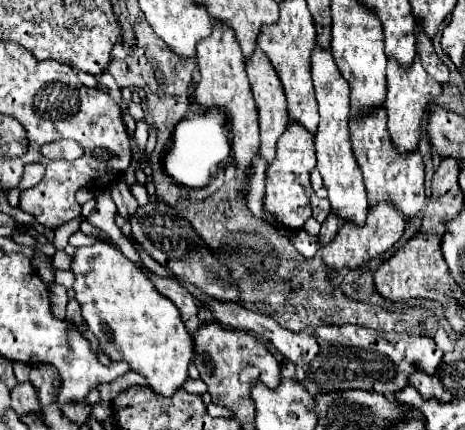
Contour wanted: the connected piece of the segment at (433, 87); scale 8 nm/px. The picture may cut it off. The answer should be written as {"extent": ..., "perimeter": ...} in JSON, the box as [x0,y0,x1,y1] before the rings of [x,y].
{"extent":[385,55,441,153],"perimeter":[[[419,55],[413,59],[411,67],[399,67],[401,63],[397,63],[395,59],[387,61],[387,101],[385,107],[389,111],[389,133],[393,137],[393,143],[397,147],[399,153],[409,153],[413,149],[417,149],[417,143],[421,139],[423,133],[423,117],[425,111],[429,107],[429,103],[441,95],[441,83],[437,83],[423,67],[421,67],[421,59]]]}

